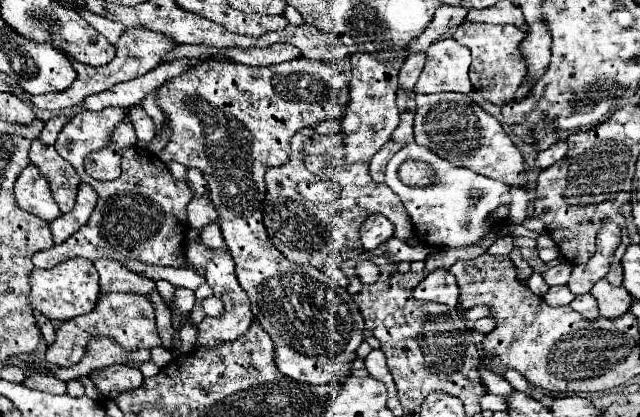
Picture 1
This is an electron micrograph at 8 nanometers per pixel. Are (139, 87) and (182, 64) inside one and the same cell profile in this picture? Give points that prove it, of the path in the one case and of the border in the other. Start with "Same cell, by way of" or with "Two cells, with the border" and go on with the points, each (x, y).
Same cell, by way of (160, 73)

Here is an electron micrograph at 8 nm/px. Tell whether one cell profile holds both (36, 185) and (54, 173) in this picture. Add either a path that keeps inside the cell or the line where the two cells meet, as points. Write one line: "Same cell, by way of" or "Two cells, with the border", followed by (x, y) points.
Two cells, with the border (30, 164), (37, 166), (40, 174), (49, 182), (52, 198), (54, 198), (63, 213)

